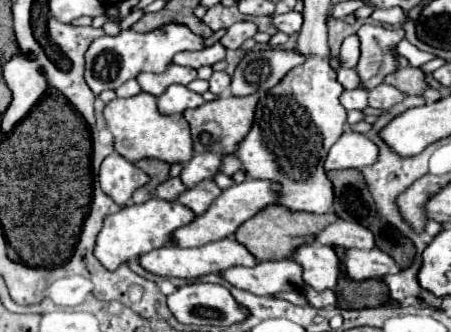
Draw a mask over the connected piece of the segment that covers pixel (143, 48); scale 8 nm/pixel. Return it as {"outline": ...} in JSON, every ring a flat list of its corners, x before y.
{"outline":[[177,22,163,24,145,34,133,30,121,30,117,36,101,36,93,40,93,44,85,54,85,64,87,64,85,80,95,94,101,94,103,90,117,90,121,84,135,78,139,72,163,74,173,62,173,56,177,52,203,50,203,48,205,48,205,38,191,32,185,24,177,24]]}

